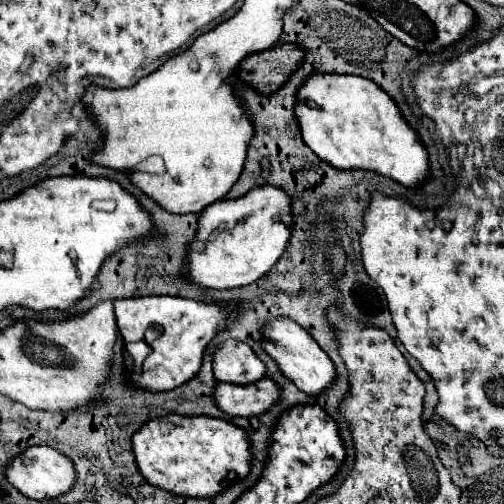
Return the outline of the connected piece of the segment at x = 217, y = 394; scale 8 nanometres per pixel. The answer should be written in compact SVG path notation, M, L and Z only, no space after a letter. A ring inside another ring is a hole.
M267 377L249 385L217 381L211 397L223 413L231 417L251 417L267 411L275 403L275 399L279 399L279 387L273 379Z

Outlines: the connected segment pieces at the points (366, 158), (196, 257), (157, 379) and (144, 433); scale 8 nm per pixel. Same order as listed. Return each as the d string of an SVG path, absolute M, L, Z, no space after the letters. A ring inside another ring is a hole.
M313 73L305 79L305 83L297 89L297 101L295 101L295 117L301 129L303 143L311 147L319 159L331 163L339 169L369 169L377 171L389 179L395 179L397 183L405 187L415 187L423 179L429 177L429 161L427 151L417 139L415 131L405 123L401 117L397 105L391 97L387 97L385 91L381 91L379 85L375 85L369 79L357 77L357 75L337 75L337 73Z
M271 185L255 187L235 201L211 203L199 215L195 239L187 245L185 279L205 289L233 289L263 277L279 261L291 237L293 213L283 211L287 205L289 197Z
M129 297L115 299L113 305L123 341L147 341L153 349L141 371L129 371L125 375L135 387L147 391L169 391L193 379L207 343L227 325L231 315L239 315L237 307L221 307L181 297Z
M171 413L167 417L151 419L131 437L131 445L133 445L135 463L147 483L185 497L217 495L221 489L225 489L229 473L237 473L245 477L249 473L249 463L251 463L251 445L247 443L247 435L243 435L243 431L239 431L233 423L225 419L203 417L203 415L189 417L189 415Z

